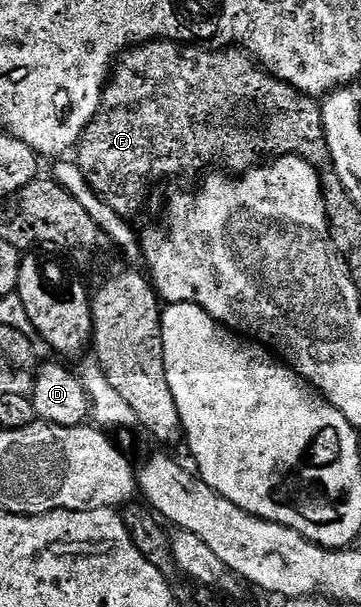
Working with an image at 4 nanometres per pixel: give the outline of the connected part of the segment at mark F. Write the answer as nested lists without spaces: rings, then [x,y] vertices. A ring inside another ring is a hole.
[[[153,40],[117,57],[101,96],[101,108],[75,149],[75,162],[91,190],[124,218],[132,218],[144,206],[149,187],[164,176],[177,176],[212,164],[240,174],[278,156],[301,156],[318,170],[329,164],[321,104],[265,71],[240,47],[214,50],[164,40]]]

